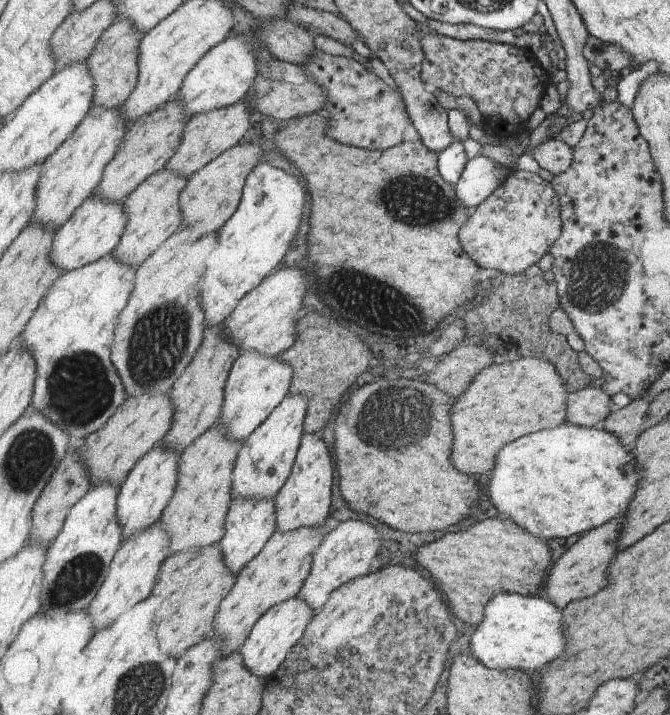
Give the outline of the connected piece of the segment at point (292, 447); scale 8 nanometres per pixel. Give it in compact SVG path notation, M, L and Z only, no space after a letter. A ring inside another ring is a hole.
M289 394L273 410L256 431L246 438L233 471L232 498L276 498L292 476L301 440L304 436L305 418L311 400L305 394Z

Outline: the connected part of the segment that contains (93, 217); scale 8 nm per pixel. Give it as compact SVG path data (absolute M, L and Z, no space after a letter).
M93 193L75 211L71 220L58 229L53 241L53 252L51 252L53 264L63 268L64 273L68 273L111 255L125 234L127 222L129 222L129 216L125 212L123 201L107 202Z

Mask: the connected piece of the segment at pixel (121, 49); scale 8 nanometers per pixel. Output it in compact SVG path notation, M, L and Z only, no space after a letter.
M127 18L115 21L115 24L101 36L93 54L88 58L89 70L95 78L97 90L94 104L105 108L117 108L125 104L133 94L139 82L139 55L144 36L145 34Z

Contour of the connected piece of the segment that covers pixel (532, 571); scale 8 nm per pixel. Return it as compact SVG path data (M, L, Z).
M506 516L487 517L465 530L457 533L446 533L437 541L432 542L433 546L421 548L416 553L416 559L421 568L425 568L432 574L437 588L451 600L451 608L457 617L467 624L476 627L485 620L485 608L487 604L503 592L517 593L527 596L536 596L539 588L545 586L548 580L547 568L551 564L551 552L549 546L539 536L533 536L525 528L521 528L517 522L506 518Z

